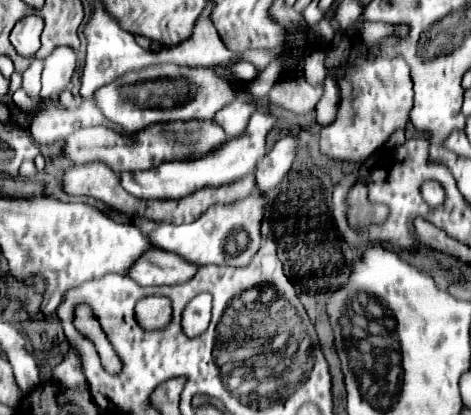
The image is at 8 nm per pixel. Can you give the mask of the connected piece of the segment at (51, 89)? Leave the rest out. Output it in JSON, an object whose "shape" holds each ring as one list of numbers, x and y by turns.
{"shape":[[58,46,54,52,44,60,44,72,41,75,41,97,50,98,52,94,60,94,68,84,76,70,76,52,68,46]]}

